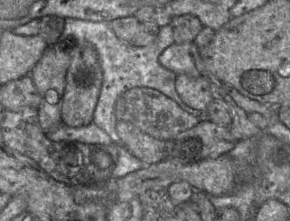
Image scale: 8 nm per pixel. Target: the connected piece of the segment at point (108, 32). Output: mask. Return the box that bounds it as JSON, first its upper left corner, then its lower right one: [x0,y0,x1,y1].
[62,18,182,143]

